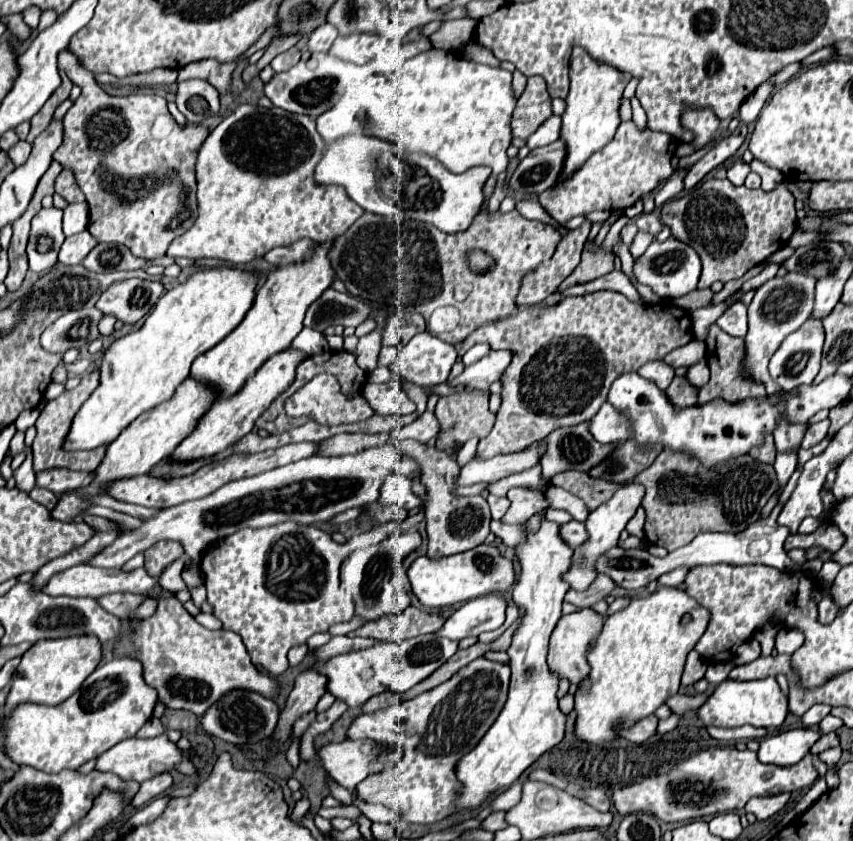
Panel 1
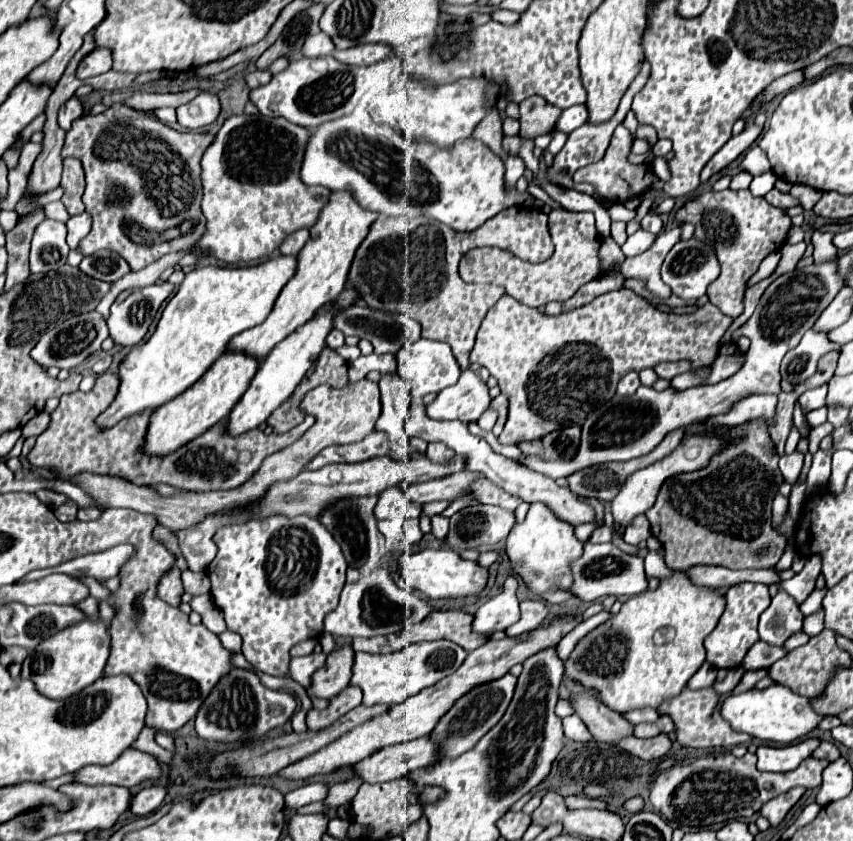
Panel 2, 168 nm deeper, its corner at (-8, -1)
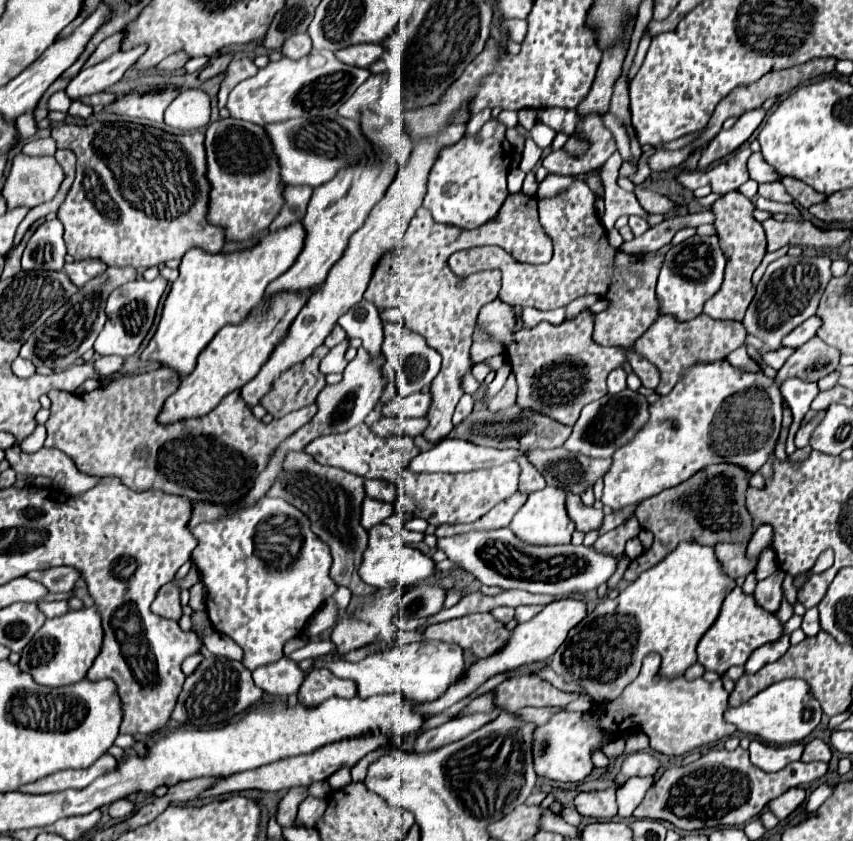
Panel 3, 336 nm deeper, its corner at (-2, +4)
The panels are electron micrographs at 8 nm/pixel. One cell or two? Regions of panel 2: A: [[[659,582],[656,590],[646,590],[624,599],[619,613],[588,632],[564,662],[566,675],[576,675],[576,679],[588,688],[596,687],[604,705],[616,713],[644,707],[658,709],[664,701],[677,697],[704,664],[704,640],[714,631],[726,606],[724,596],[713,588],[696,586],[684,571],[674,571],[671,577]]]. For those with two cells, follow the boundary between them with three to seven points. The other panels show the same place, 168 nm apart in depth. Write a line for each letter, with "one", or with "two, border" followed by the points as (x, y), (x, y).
A: one

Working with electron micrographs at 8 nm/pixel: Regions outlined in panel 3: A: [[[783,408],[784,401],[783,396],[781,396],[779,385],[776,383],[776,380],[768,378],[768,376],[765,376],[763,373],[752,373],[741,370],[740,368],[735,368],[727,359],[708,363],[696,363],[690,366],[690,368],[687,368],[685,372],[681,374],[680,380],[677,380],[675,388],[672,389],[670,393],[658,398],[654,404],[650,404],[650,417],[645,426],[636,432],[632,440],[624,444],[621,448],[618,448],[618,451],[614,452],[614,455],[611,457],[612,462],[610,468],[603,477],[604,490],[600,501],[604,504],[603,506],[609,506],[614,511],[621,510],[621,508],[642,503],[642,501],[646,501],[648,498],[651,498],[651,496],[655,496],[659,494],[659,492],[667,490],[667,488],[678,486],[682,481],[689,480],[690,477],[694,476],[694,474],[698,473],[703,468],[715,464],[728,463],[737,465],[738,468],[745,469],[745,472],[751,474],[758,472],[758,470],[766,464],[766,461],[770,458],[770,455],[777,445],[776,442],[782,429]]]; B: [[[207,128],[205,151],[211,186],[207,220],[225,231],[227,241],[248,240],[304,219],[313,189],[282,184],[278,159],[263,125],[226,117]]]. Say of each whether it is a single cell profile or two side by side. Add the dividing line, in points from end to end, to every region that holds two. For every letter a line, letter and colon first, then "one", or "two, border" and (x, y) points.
A: one
B: two, border (284, 186), (282, 188), (283, 203), (278, 213), (269, 223), (268, 229)

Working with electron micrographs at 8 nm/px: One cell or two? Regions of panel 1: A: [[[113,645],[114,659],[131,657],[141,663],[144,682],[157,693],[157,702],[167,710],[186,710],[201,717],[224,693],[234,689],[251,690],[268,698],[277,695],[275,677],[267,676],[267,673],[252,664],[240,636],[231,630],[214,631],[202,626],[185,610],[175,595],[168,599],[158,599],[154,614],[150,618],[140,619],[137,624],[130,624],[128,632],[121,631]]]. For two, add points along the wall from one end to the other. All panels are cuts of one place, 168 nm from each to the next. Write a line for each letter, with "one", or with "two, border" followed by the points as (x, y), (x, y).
A: one

